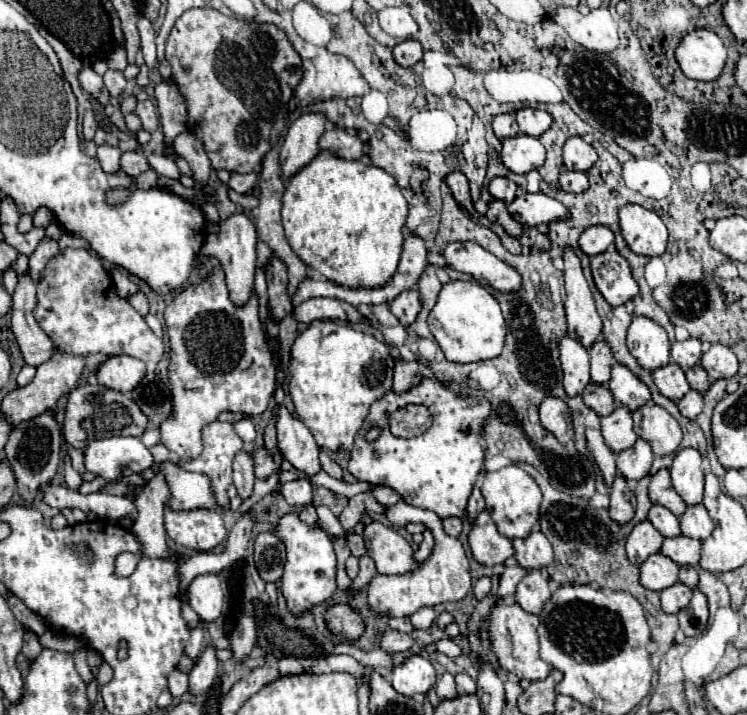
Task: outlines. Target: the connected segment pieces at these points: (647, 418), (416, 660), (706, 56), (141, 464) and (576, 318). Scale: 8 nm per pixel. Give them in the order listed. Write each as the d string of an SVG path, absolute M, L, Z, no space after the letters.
M649 401L633 411L633 421L637 435L651 443L655 455L671 455L677 451L683 435L679 423L667 409Z
M411 655L393 669L391 685L397 693L411 697L417 693L427 693L435 681L435 669L429 659L423 655Z
M695 29L677 47L677 61L689 79L715 81L727 63L727 47L713 31Z
M139 437L95 439L85 449L87 471L101 475L103 479L113 479L121 467L129 467L131 471L145 471L151 465L153 457Z
M565 247L563 261L565 261L563 273L565 273L565 289L567 289L565 313L567 313L569 335L573 335L573 339L581 341L585 347L591 347L601 335L603 329L601 317L595 309L593 293L583 275L581 261L571 247Z

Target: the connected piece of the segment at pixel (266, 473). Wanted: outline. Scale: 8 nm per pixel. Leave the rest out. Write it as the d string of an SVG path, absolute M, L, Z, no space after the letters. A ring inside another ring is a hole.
M261 447L257 451L257 455L253 457L253 461L255 461L255 475L257 475L257 479L267 479L267 477L271 477L273 473L277 473L281 469L283 453L279 449L275 453L269 453L265 447Z

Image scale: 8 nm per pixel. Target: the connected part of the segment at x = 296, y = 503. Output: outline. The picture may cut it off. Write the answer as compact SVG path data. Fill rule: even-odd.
M299 477L291 483L285 483L283 489L281 489L285 501L293 507L305 507L311 503L311 497L313 497L313 485L307 477Z

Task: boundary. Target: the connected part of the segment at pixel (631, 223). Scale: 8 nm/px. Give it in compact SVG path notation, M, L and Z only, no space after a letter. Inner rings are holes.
M625 205L619 211L621 231L629 249L637 255L657 257L667 247L667 227L655 211L641 205Z

